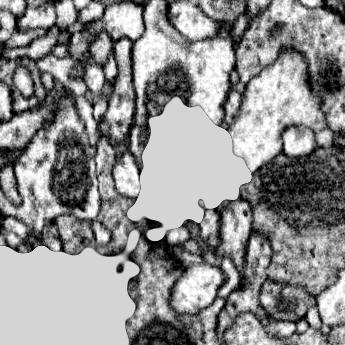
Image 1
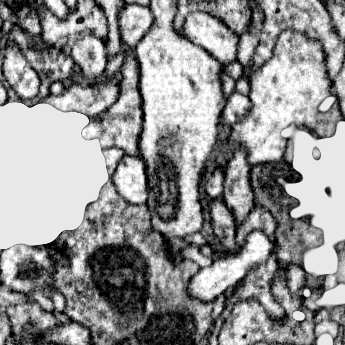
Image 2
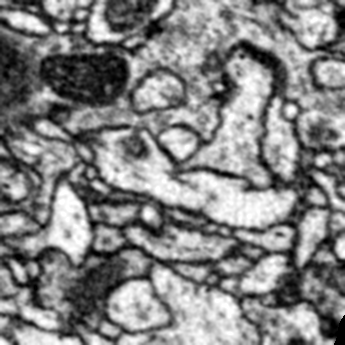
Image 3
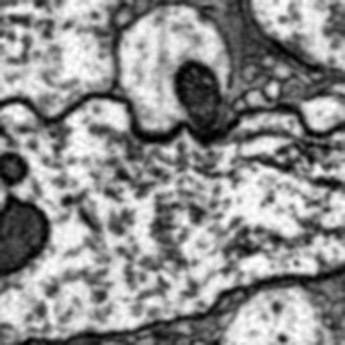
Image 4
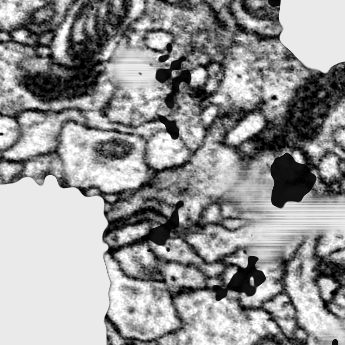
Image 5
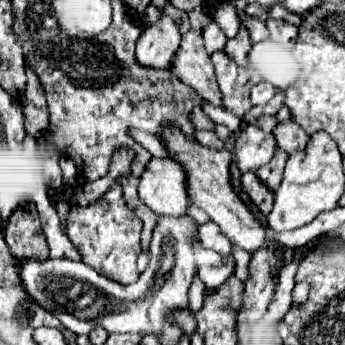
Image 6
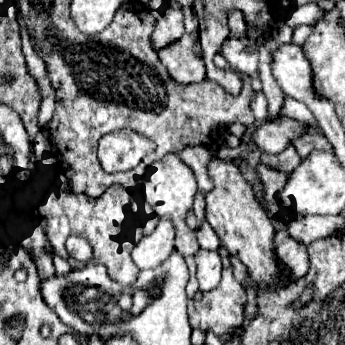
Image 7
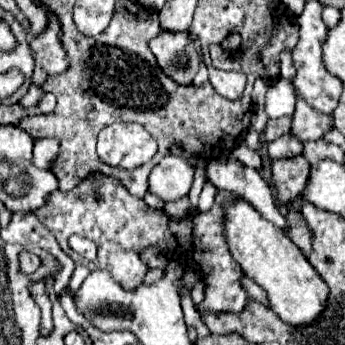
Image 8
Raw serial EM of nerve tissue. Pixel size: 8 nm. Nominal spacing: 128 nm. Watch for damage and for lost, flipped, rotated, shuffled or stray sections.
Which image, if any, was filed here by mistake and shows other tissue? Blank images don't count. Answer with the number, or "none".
4

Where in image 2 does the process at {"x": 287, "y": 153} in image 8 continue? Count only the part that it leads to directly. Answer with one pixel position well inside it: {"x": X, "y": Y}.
{"x": 260, "y": 219}

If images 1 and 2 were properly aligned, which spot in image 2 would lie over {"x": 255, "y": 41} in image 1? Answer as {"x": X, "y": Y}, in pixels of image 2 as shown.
{"x": 255, "y": 41}

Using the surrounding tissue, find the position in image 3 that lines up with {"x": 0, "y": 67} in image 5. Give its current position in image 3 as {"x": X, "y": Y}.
{"x": 16, "y": 44}

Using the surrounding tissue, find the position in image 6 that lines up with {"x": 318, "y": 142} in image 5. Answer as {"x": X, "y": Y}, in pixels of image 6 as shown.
{"x": 104, "y": 41}

